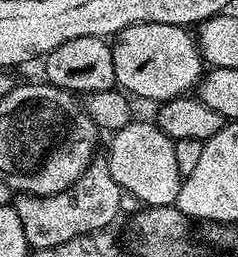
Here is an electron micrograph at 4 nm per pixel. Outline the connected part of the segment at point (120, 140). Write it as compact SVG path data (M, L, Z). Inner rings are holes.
M133 120L130 124L126 124L126 128L115 131L111 135L112 143L108 146L108 155L106 161L110 168L110 176L114 176L114 180L120 185L121 191L125 195L133 194L145 207L149 206L175 206L178 200L178 192L182 176L178 172L178 163L174 157L174 142L170 136L166 136L166 132L162 132L162 128L156 126L155 121L140 122Z

